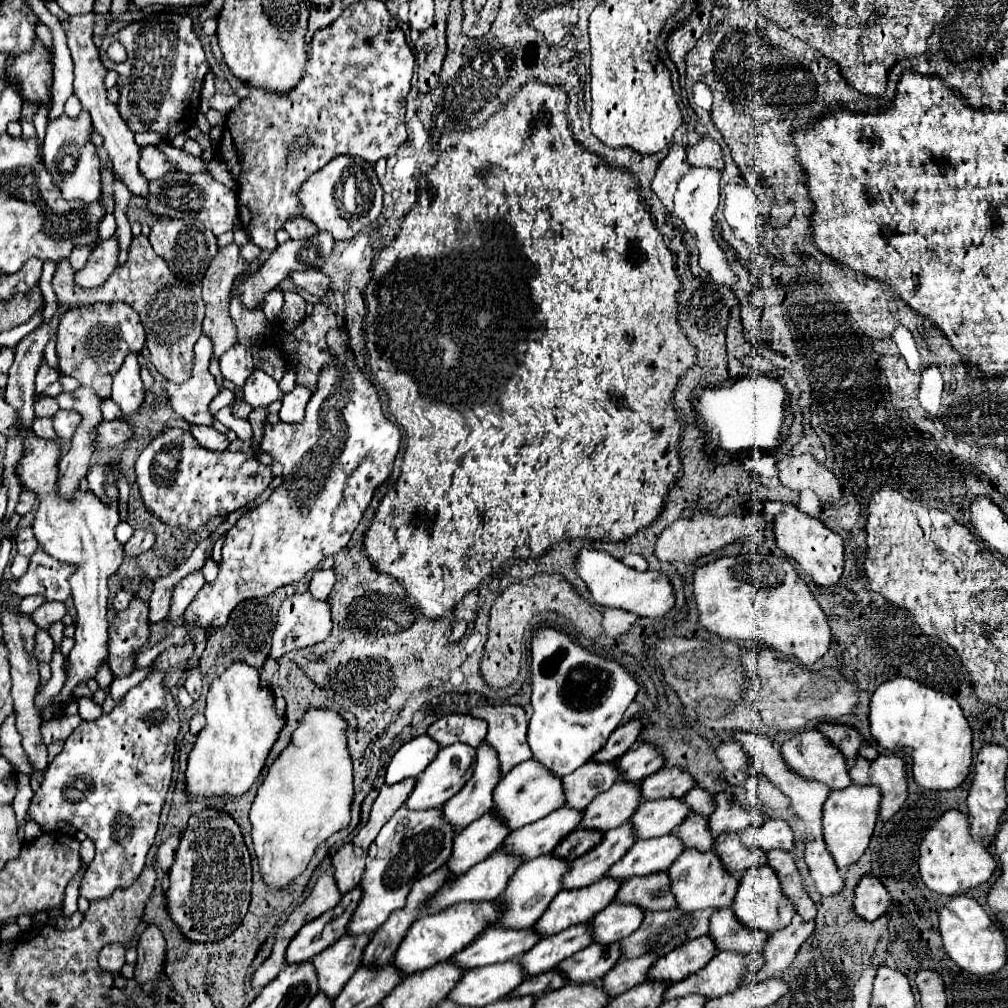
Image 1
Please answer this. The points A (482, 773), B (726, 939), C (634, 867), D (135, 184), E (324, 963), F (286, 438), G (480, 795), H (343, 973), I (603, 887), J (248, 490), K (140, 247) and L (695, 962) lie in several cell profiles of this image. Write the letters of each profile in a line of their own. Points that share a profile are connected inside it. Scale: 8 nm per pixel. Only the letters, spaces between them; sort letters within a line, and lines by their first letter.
A G
B
C
D
E H
F
I
J
K
L

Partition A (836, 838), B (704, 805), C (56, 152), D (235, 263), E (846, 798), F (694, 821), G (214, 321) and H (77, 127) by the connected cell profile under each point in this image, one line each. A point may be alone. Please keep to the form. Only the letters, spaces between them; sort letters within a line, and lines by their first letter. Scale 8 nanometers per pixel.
A E
B
C H
D G
F

